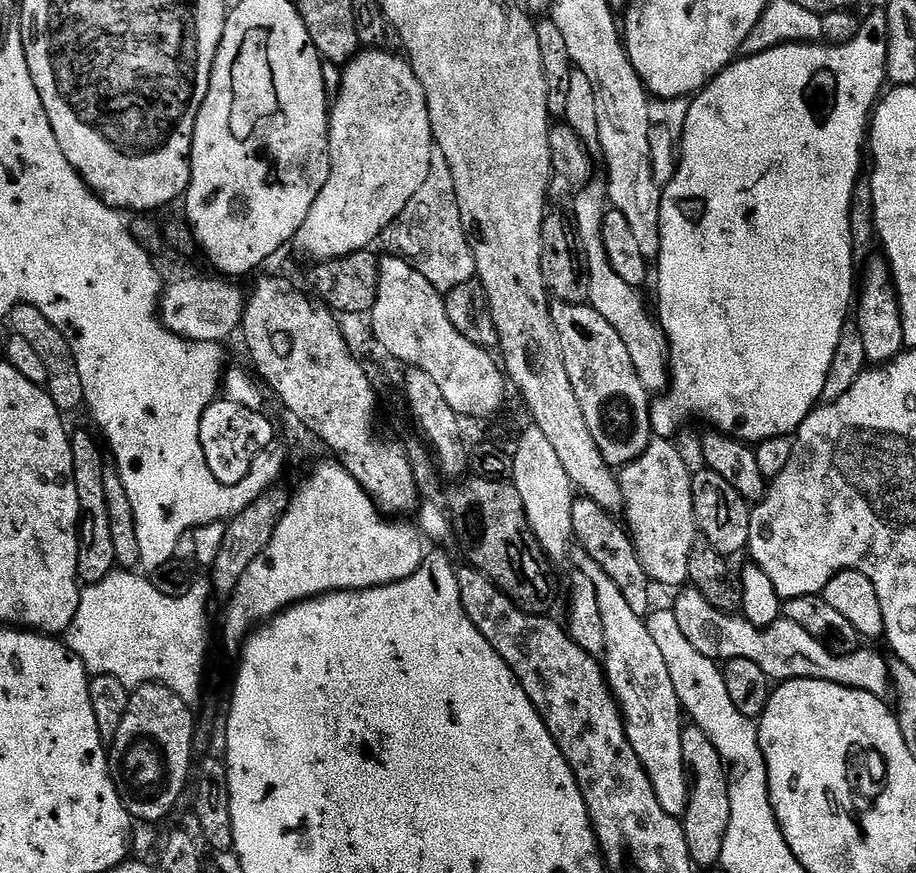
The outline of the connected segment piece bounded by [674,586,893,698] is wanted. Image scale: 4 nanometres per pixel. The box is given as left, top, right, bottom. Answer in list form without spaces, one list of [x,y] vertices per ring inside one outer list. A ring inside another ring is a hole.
[[[688,586],[679,593],[674,603],[679,629],[686,636],[691,646],[717,662],[727,662],[734,658],[750,658],[768,675],[769,681],[785,680],[825,680],[841,684],[847,688],[866,690],[870,694],[884,698],[893,687],[889,661],[884,661],[876,652],[860,646],[841,654],[831,652],[829,645],[815,636],[806,634],[802,626],[794,626],[794,622],[786,619],[776,620],[770,627],[763,629],[754,626],[743,615],[723,612],[715,609],[702,596],[698,589]],[[681,595],[681,596],[680,596]],[[844,655],[844,656],[839,656]]]

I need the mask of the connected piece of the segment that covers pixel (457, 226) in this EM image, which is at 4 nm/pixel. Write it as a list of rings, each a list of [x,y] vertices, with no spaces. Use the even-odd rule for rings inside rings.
[[[433,147],[430,154],[430,174],[426,182],[418,189],[418,194],[406,202],[406,210],[386,226],[382,237],[383,251],[402,258],[426,282],[433,284],[441,294],[447,294],[452,288],[470,283],[476,276],[476,263],[472,248],[468,245],[468,236],[462,226],[462,214],[458,210],[458,198],[454,194],[454,176],[446,162],[446,154]]]

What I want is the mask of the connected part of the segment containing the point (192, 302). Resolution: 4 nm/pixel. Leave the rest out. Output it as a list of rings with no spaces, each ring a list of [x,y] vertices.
[[[192,276],[189,280],[176,280],[172,285],[163,289],[160,297],[158,319],[164,323],[164,328],[175,336],[181,336],[194,342],[214,342],[220,344],[227,336],[237,335],[244,318],[245,289],[240,289],[236,282],[227,282],[222,278],[203,280],[200,276]]]

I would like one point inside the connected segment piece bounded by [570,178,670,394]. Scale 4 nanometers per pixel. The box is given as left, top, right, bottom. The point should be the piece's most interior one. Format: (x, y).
(621, 305)

